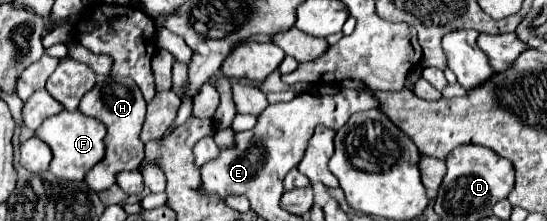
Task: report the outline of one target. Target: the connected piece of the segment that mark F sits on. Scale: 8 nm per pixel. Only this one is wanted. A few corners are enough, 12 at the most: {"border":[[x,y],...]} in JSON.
{"border":[[80,111],[46,119],[50,171],[82,181],[104,159],[106,125]]}

